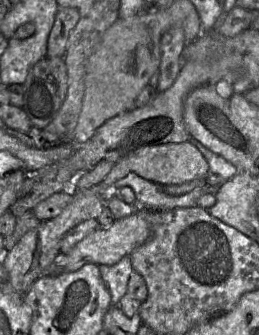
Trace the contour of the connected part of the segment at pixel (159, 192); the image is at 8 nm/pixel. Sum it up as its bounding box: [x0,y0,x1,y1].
[113,172,219,211]

